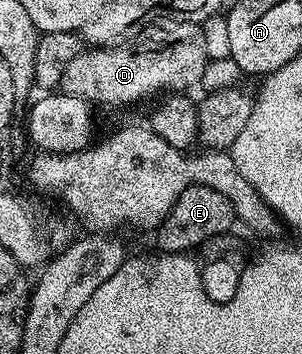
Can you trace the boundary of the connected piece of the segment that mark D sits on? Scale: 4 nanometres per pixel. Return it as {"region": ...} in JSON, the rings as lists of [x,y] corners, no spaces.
{"region":[[[193,21],[155,23],[129,45],[117,45],[111,49],[90,47],[78,53],[76,59],[62,68],[60,89],[95,106],[134,105],[153,93],[190,91],[205,75],[206,66],[208,60],[201,24]]]}

